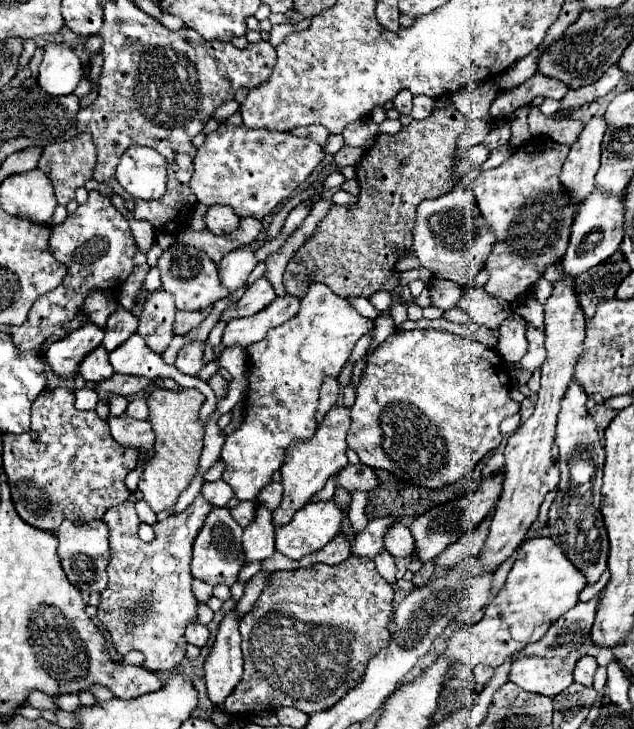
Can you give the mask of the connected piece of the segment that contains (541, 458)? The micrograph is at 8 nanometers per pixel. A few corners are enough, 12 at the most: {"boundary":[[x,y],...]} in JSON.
{"boundary":[[575,278],[553,284],[533,416],[511,434],[487,568],[523,542],[561,480],[551,448],[583,352]]}

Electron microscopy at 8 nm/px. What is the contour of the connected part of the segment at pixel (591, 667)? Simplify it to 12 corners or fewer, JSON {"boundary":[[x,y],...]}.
{"boundary":[[583,656],[575,668],[575,682],[593,686],[595,658]]}

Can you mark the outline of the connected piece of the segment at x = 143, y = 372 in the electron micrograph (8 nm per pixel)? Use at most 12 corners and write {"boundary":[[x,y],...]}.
{"boundary":[[133,334],[109,354],[117,374],[173,378],[183,388],[197,388],[207,402],[207,424],[217,398],[207,382],[165,364],[141,336]]}

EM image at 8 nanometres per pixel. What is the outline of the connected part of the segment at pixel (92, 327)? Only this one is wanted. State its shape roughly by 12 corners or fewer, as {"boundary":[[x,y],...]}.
{"boundary":[[93,322],[57,340],[45,354],[57,376],[73,378],[81,360],[101,346]]}

